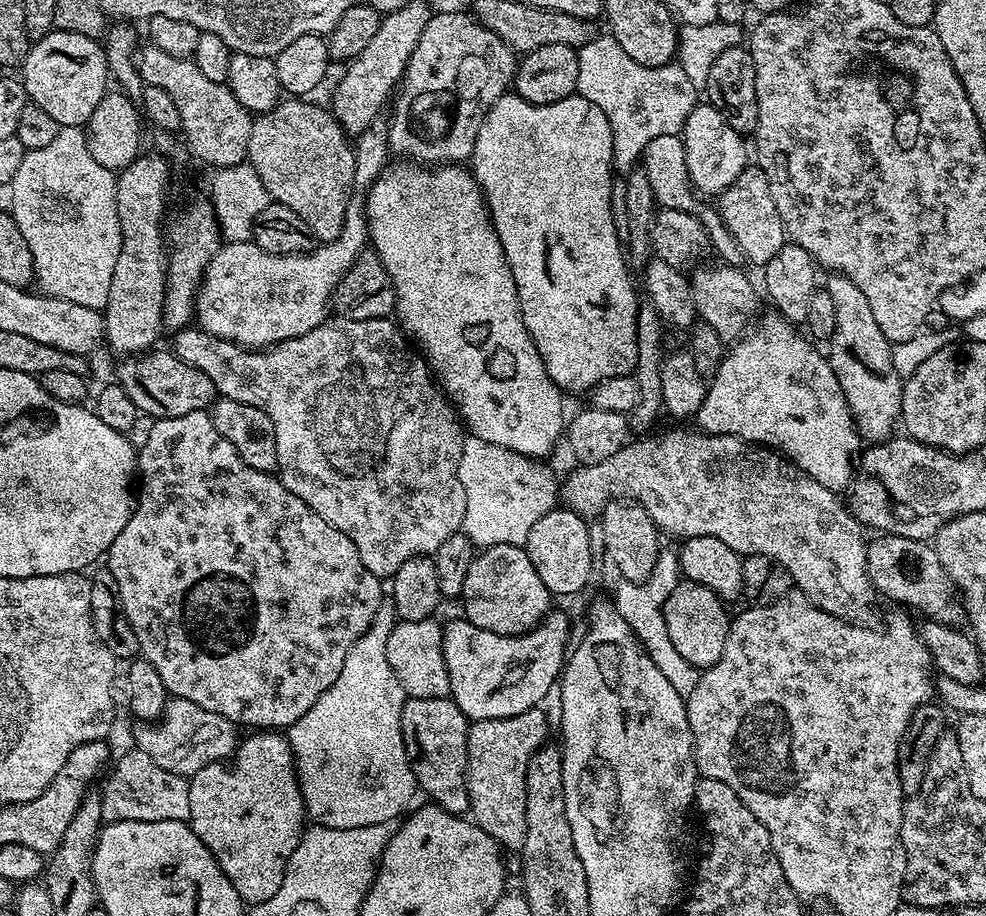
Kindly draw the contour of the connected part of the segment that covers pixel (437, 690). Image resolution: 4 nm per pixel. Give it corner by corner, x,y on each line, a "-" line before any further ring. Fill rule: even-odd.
436,618
418,622
400,620
390,630
390,638
386,638
386,662
390,662
390,670
394,670
394,678
398,678
405,697
442,698
450,693
450,674
442,654
444,629
438,621

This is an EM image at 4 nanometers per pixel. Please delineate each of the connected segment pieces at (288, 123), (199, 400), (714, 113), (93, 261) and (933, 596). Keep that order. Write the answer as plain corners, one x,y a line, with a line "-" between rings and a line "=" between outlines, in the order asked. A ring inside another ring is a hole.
284,98
276,107
271,108
269,112
259,113
252,121
252,129
250,130
250,142
248,143
247,163
251,164
252,169
258,174
258,178
262,178
262,186
266,186
269,197
275,203
290,206
290,210
294,210
294,214
298,214
298,218
302,218
302,222
306,222
306,226
310,226
310,230
316,235
317,241
327,242
336,240
338,234
342,234
342,224
346,222
346,208
352,197
352,183
354,182
354,144
344,128
332,117
331,111
327,107
324,108
320,104
311,104
313,101
308,98
=
156,351
141,352
119,361
115,379
123,384
126,394
130,394
137,413
144,415
145,412
148,418
178,418
178,414
211,409
212,401
218,396
214,382
210,382
202,370
194,370
194,366
182,362
175,351
=
700,102
686,119
682,131
684,149
686,150
686,168
693,189
701,197
719,197
720,193
742,174
744,168
750,164
750,148
744,145
745,137
718,111
713,104
=
61,127
58,138
54,138
54,142
42,146
42,150
27,150
22,158
22,166
18,170
18,174
14,174
10,185
12,191
12,205
10,211
14,222
18,222
18,230
22,230
22,238
26,238
26,246
30,246
30,254
34,258
35,279
40,280
39,291
46,296
54,298
62,298
70,302
78,302
78,306
86,306
102,310
110,298
110,278
114,278
114,262
118,258
118,250
122,246
122,234
120,233
120,223
116,217
116,178
117,173
106,170
106,166
101,166
94,158
94,154
90,154
90,146
88,145
88,137
83,127
66,128
=
880,534
877,540
869,539
868,545
868,576
872,580
872,586
881,597
889,596
892,600
900,603
910,604
918,608
929,621
943,624
945,626
960,626
965,623
964,605
956,591
956,584
942,570
942,562
938,562
938,554
931,543
914,538
902,538
901,536
890,536

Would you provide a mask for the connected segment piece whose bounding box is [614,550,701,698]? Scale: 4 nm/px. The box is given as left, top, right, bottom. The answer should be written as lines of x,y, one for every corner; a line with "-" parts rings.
662,550
658,554
658,562
654,562
654,570
650,578
646,578
641,584
626,579
619,581
620,585
616,588
614,603
618,614
626,618
630,630
648,651
648,656
654,662
654,666
658,666
658,670
662,670
662,675
670,681
670,686
674,686
674,690
678,690
678,694
686,698
690,690
698,686
701,669
695,668
693,664
686,662
686,658
682,658
682,654
678,654
674,642
670,642
670,633
666,631
666,618
664,617
666,598
670,598
674,586
678,586
681,579
679,551

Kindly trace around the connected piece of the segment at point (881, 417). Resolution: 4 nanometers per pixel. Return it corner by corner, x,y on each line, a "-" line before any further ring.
839,274
827,278
826,290
838,314
838,326
834,326
830,341
832,369
842,386
848,409
852,411
856,431
865,441
883,442
893,435
892,427
895,424
897,427
904,393
902,377
894,366
892,344
886,334
882,334
874,314
870,314
870,301
863,296
862,290

